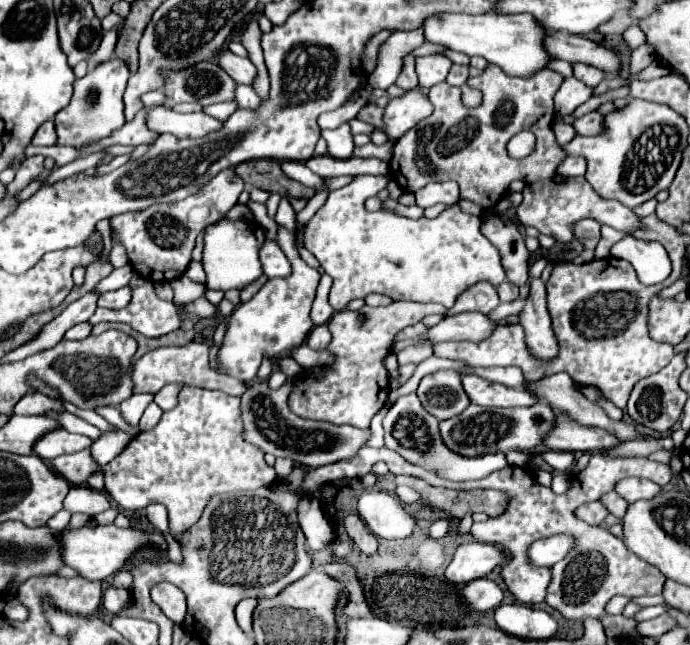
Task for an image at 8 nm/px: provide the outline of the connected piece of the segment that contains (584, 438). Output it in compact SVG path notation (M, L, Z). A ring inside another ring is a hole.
M560 420L556 422L554 430L546 436L544 444L556 452L594 452L618 446L620 440L606 430L598 428L586 428L582 424L576 424L572 420Z

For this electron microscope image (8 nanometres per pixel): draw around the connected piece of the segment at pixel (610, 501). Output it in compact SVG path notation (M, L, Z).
M608 492L600 498L600 502L616 516L616 518L624 518L624 512L628 508L628 502L624 498L620 498L616 492Z

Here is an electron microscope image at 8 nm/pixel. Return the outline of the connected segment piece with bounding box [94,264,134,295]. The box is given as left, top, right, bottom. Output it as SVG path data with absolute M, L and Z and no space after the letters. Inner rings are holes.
M126 264L124 267L114 269L113 272L106 278L102 279L94 288L98 294L104 292L118 290L126 285L134 275L134 270L131 264Z

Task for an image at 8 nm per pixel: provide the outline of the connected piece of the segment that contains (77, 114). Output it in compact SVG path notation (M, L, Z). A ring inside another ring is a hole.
M112 58L94 70L90 70L84 78L74 82L74 94L66 108L62 108L54 116L56 132L58 132L58 144L70 144L70 146L82 146L90 140L100 140L110 136L112 130L118 130L124 126L124 102L122 94L126 90L128 82L128 68L122 60Z

